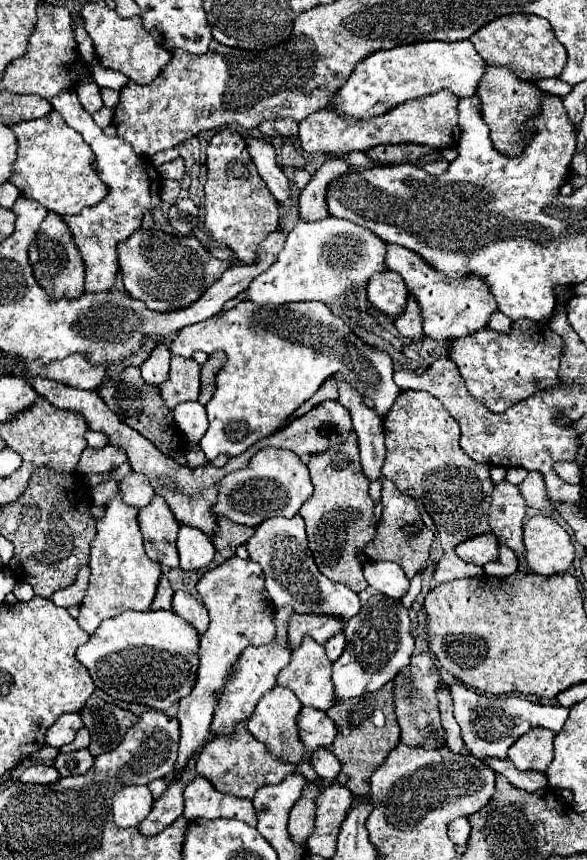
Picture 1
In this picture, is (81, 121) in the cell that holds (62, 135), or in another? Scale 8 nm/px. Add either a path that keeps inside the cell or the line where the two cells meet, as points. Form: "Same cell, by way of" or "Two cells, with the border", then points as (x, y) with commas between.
Two cells, with the border (53, 110), (59, 112), (63, 120), (82, 135), (83, 140), (90, 145), (91, 152), (94, 152), (94, 161)

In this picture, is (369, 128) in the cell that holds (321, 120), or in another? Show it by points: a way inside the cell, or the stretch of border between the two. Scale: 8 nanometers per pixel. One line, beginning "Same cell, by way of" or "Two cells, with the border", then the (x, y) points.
Same cell, by way of (342, 140)

